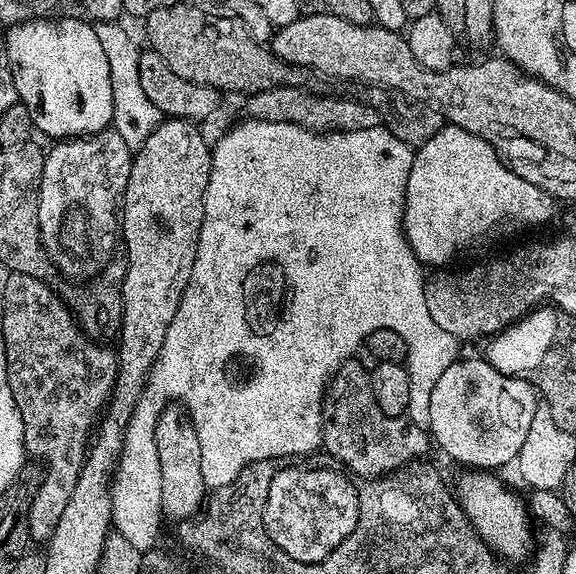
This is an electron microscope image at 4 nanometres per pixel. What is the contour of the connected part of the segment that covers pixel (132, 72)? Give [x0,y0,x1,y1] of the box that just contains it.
[96,28,162,151]

